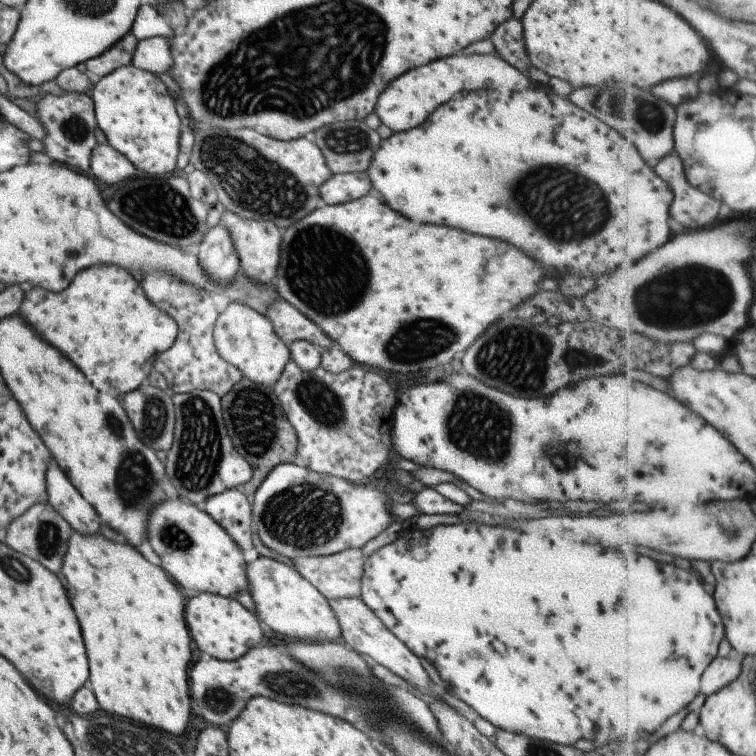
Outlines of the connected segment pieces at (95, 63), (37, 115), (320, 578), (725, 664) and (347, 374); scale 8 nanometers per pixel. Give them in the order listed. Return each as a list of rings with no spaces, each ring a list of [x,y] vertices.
[[[131,34],[121,36],[112,48],[107,48],[106,52],[101,52],[99,56],[87,60],[82,65],[82,69],[95,76],[103,77],[117,68],[130,65],[137,42]]]
[[[83,93],[59,94],[59,96],[46,94],[37,102],[33,118],[39,122],[45,132],[44,138],[40,140],[43,153],[49,154],[49,158],[59,164],[65,164],[85,175],[88,174],[91,148],[97,144],[93,138],[96,124],[91,98]]]
[[[349,549],[328,556],[291,557],[295,572],[307,580],[326,600],[358,598],[359,582],[367,556]]]
[[[721,657],[710,664],[702,680],[702,693],[705,697],[720,692],[725,686],[733,683],[741,676],[742,660],[730,660]]]
[[[289,359],[272,388],[283,416],[287,418],[288,424],[291,424],[295,432],[297,462],[309,472],[343,478],[351,483],[361,483],[368,480],[381,464],[386,463],[391,449],[389,422],[391,422],[391,412],[397,404],[397,395],[387,384],[383,373],[357,364],[339,374],[331,374],[321,366],[305,372],[299,370],[293,360]]]

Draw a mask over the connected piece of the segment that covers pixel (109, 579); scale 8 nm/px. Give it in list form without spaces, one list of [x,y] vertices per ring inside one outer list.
[[[75,530],[66,542],[59,574],[65,578],[67,598],[81,626],[89,660],[89,684],[99,706],[109,714],[165,730],[167,734],[181,734],[189,720],[187,666],[191,658],[191,638],[183,618],[184,599],[176,584],[167,580],[159,566],[145,562],[133,546],[111,542],[97,533],[83,536]]]

